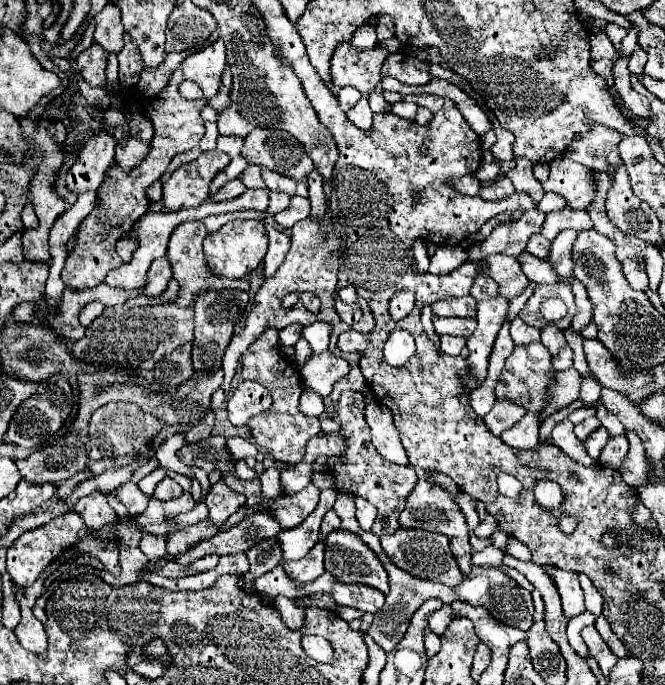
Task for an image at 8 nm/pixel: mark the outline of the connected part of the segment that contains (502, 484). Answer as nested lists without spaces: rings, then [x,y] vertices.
[[[499,473],[497,477],[498,490],[501,495],[515,497],[522,490],[521,483],[511,475]]]

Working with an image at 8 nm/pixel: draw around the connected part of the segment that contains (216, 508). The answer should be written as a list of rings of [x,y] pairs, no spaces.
[[[218,481],[216,485],[212,485],[212,489],[208,493],[208,501],[214,501],[214,505],[208,505],[210,515],[230,517],[246,503],[246,497],[242,493],[232,491],[224,481]]]

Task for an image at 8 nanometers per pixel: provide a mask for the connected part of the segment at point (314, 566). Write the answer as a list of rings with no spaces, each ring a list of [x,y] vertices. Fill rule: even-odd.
[[[324,537],[312,547],[312,553],[308,553],[308,557],[300,561],[284,563],[284,569],[298,585],[310,583],[316,577],[320,577],[324,573]]]

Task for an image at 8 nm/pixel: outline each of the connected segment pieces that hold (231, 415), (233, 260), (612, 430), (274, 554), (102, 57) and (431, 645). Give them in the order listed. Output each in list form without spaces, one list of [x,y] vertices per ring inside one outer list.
[[[242,381],[228,399],[228,419],[232,425],[244,427],[250,417],[272,407],[272,397],[264,385],[256,381]]]
[[[236,219],[220,227],[220,231],[204,239],[204,255],[210,269],[222,277],[242,279],[248,277],[263,262],[268,249],[268,238],[259,220]]]
[[[602,403],[596,405],[596,417],[602,421],[604,429],[610,433],[610,435],[624,435],[624,427],[620,425],[620,421],[606,411],[606,407]]]
[[[276,539],[260,541],[252,549],[248,549],[248,559],[250,559],[250,569],[244,575],[244,585],[242,589],[246,593],[256,593],[254,587],[254,577],[260,577],[280,565],[280,545]]]
[[[94,43],[92,47],[88,47],[84,51],[84,79],[86,79],[86,83],[104,87],[106,85],[104,69],[106,69],[106,51],[98,43]]]
[[[426,629],[426,635],[424,635],[424,643],[426,643],[426,657],[432,657],[436,651],[440,651],[440,637],[436,637],[428,629]]]

